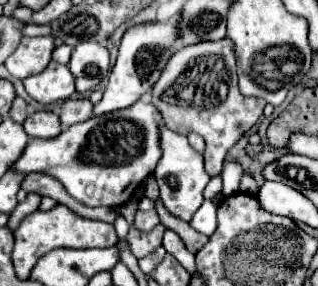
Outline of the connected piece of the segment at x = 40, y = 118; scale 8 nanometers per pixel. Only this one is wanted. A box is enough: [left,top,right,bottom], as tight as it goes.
[25,111,61,139]

